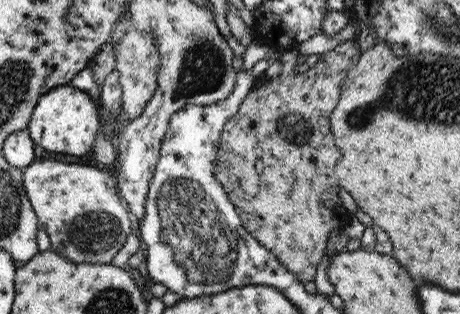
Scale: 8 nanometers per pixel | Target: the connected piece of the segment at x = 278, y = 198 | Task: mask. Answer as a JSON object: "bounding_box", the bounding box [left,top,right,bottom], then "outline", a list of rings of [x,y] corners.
{"bounding_box":[214,40,361,283],"outline":[[[347,40],[323,53],[312,68],[300,73],[296,71],[298,46],[282,52],[282,72],[274,78],[264,78],[252,88],[238,112],[225,121],[220,144],[216,144],[214,177],[228,193],[243,227],[302,283],[315,281],[316,270],[326,253],[330,235],[350,223],[350,213],[342,207],[338,197],[340,182],[334,177],[332,169],[340,159],[340,151],[332,141],[330,116],[338,104],[344,78],[361,55],[358,40]]]}

